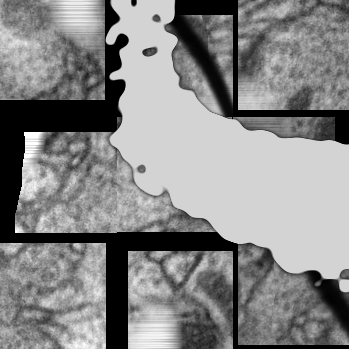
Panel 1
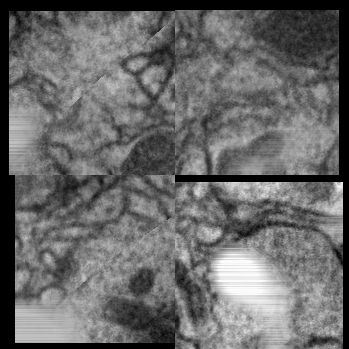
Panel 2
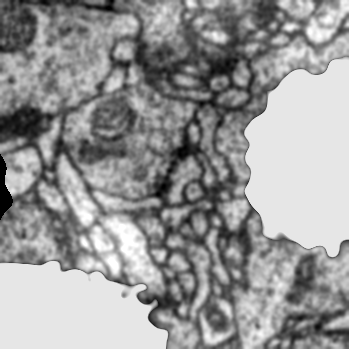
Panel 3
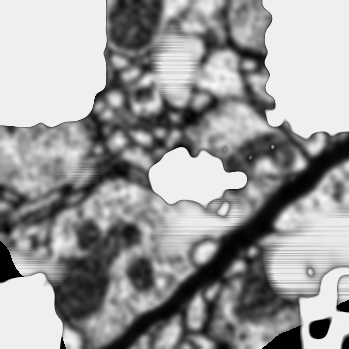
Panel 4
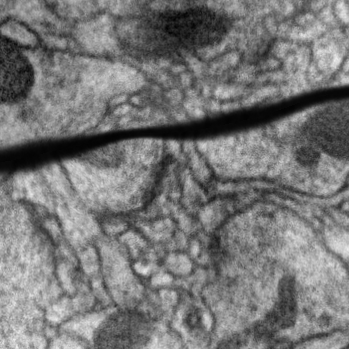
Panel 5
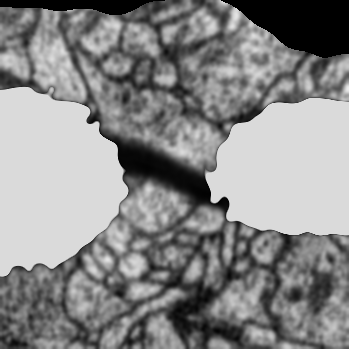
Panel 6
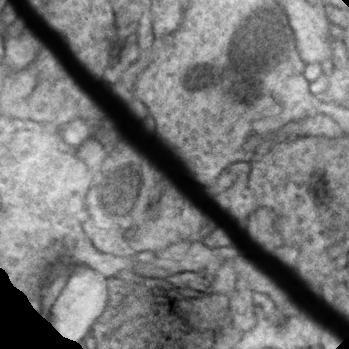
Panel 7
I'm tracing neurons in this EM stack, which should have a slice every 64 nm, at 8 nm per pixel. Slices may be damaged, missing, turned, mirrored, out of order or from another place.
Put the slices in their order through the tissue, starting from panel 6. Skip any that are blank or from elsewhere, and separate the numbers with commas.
6, 7, 3, 5, 4, 2, 1

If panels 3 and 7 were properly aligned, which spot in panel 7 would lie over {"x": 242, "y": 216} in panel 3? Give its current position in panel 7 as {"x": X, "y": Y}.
{"x": 239, "y": 202}

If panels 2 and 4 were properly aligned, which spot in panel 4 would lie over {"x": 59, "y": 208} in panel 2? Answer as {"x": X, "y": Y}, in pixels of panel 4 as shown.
{"x": 208, "y": 296}

